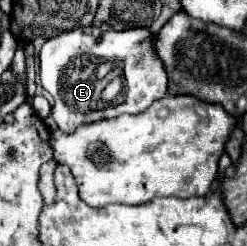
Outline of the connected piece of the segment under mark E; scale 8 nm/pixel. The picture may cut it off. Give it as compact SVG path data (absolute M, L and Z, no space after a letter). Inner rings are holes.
M75 28L63 32L55 38L49 38L41 46L41 84L53 96L51 118L59 126L59 130L71 134L79 124L91 124L103 118L117 118L121 114L141 114L155 100L167 94L167 74L161 60L155 56L153 46L149 42L151 32L147 28L131 28L123 32L101 32L99 28ZM113 78L119 78L119 88L111 86L111 98L103 96L103 90L113 84Z

